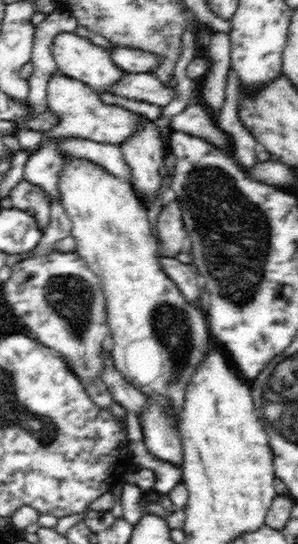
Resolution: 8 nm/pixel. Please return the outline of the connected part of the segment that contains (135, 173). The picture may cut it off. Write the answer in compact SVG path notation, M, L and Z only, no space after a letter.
M142 117L142 126L120 144L124 160L130 167L130 186L146 204L154 201L162 186L158 168L163 165L164 150L160 128L154 121Z

